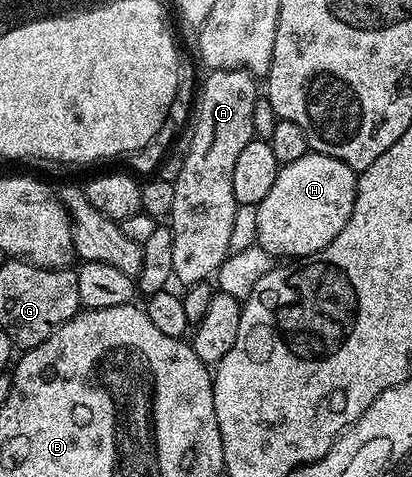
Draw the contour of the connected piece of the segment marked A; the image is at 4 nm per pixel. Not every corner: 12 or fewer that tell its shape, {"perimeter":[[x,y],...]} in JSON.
{"perimeter":[[211,71],[169,226],[173,276],[227,256],[233,169],[256,138],[256,76]]}

